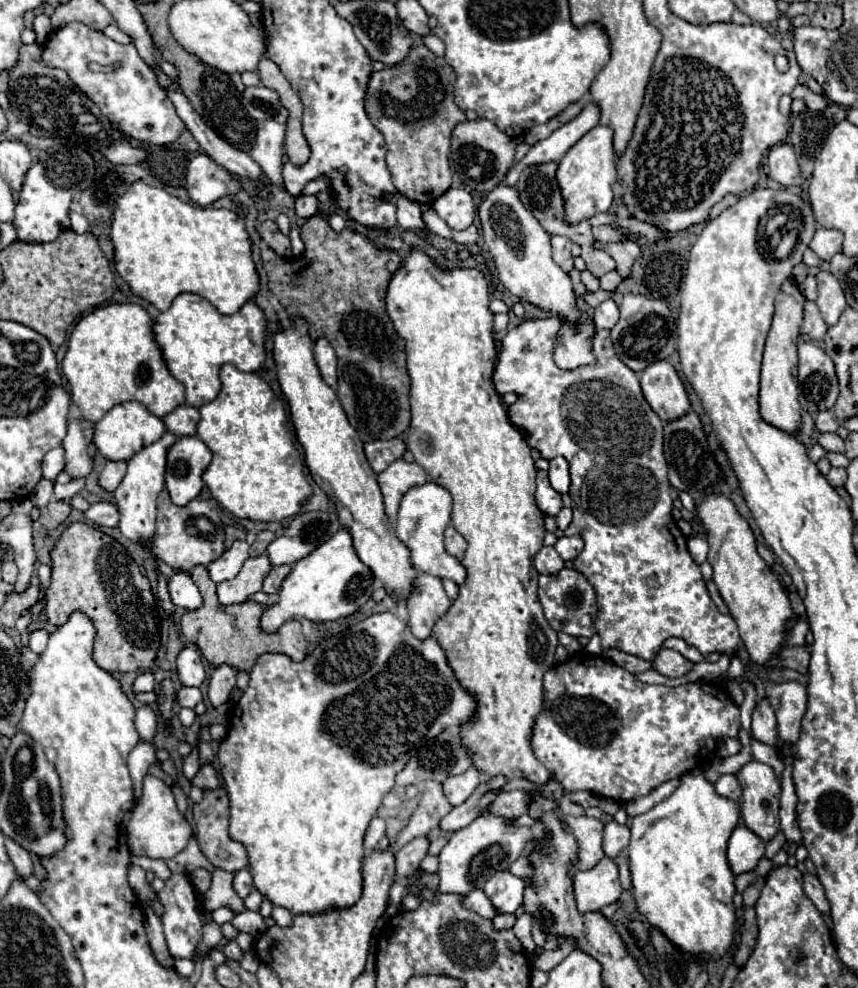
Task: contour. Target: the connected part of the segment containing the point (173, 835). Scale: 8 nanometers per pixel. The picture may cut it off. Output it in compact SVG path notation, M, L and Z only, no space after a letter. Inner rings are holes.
M146 775L142 799L136 803L132 811L132 819L126 827L126 833L128 833L128 847L134 855L144 855L150 859L172 859L188 845L192 837L192 827L188 819L178 811L170 787L162 779Z

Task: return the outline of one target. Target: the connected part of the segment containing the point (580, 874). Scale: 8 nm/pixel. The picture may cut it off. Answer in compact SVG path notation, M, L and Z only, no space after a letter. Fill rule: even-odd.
M604 857L590 871L576 871L572 879L574 897L578 903L578 911L582 915L588 911L600 911L604 905L616 903L622 893L618 867L610 857Z

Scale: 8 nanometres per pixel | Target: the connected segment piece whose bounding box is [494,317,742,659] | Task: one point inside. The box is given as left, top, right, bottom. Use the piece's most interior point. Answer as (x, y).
(647, 587)

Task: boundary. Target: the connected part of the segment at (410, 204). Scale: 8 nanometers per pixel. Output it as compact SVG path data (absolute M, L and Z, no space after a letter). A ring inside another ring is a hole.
M388 195L388 201L390 203L396 203L396 219L402 227L406 229L422 229L426 231L426 225L422 223L422 217L420 217L420 205L416 201L410 201L408 197L404 195Z

